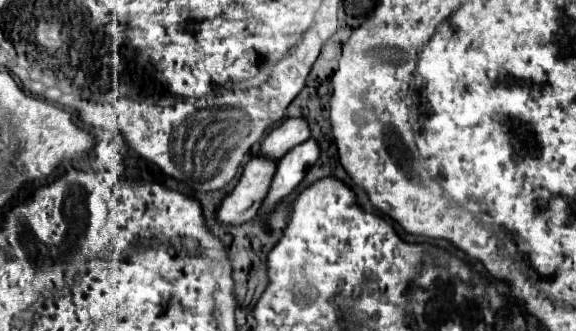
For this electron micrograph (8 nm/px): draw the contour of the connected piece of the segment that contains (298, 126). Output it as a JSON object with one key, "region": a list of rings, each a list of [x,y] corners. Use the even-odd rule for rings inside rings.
{"region":[[[285,118],[283,124],[273,128],[269,136],[261,142],[261,154],[279,160],[283,154],[287,154],[293,146],[301,144],[311,136],[309,122],[305,118]]]}

